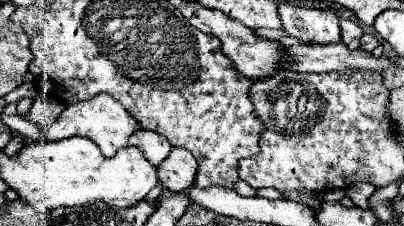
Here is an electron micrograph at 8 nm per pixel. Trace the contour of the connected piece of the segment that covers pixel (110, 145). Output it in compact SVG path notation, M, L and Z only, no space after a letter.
M97 94L91 100L85 102L77 102L67 106L61 116L57 118L57 122L51 122L49 126L45 126L45 138L47 140L63 140L63 138L71 138L71 136L85 136L91 138L105 156L113 156L119 148L127 146L129 136L133 132L137 132L141 126L137 124L135 118L129 116L129 112L125 112L125 108L121 106L121 102L117 102L115 98L111 98L109 94Z

